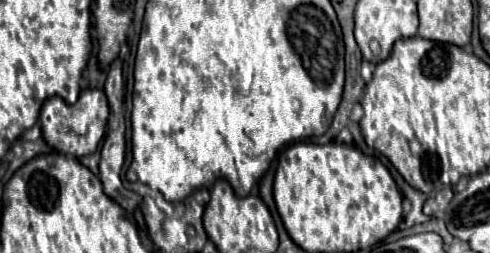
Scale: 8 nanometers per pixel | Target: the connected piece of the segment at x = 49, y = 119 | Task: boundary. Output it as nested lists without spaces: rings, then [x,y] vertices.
[[[86,88],[80,92],[80,98],[76,104],[68,106],[64,104],[62,98],[54,96],[48,98],[40,110],[40,126],[42,126],[42,136],[48,146],[52,146],[58,152],[72,154],[76,158],[94,154],[100,140],[106,134],[106,124],[108,124],[108,100],[104,90],[98,88]]]

